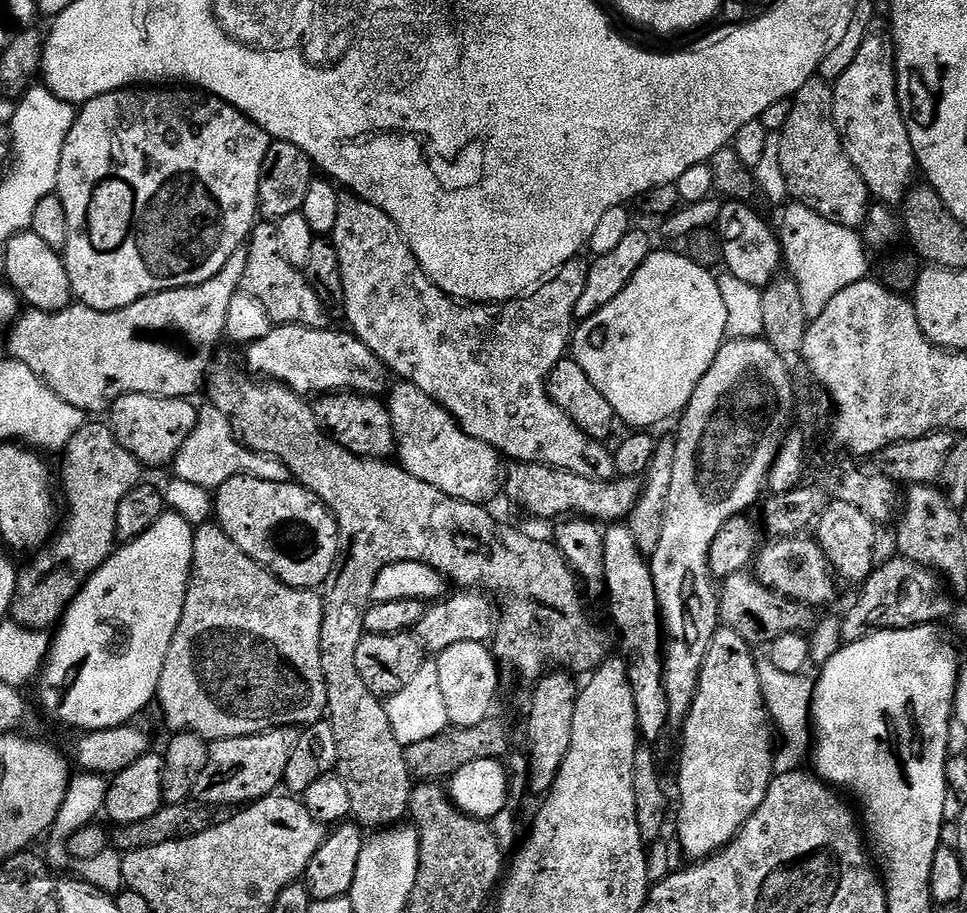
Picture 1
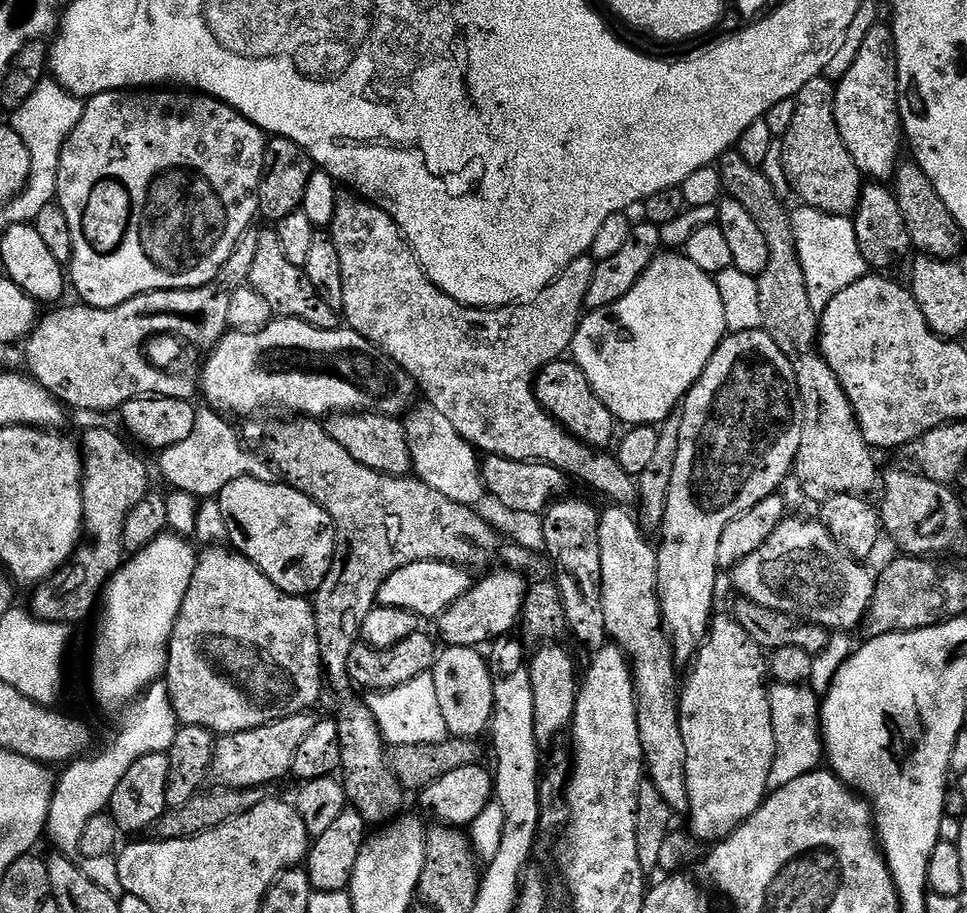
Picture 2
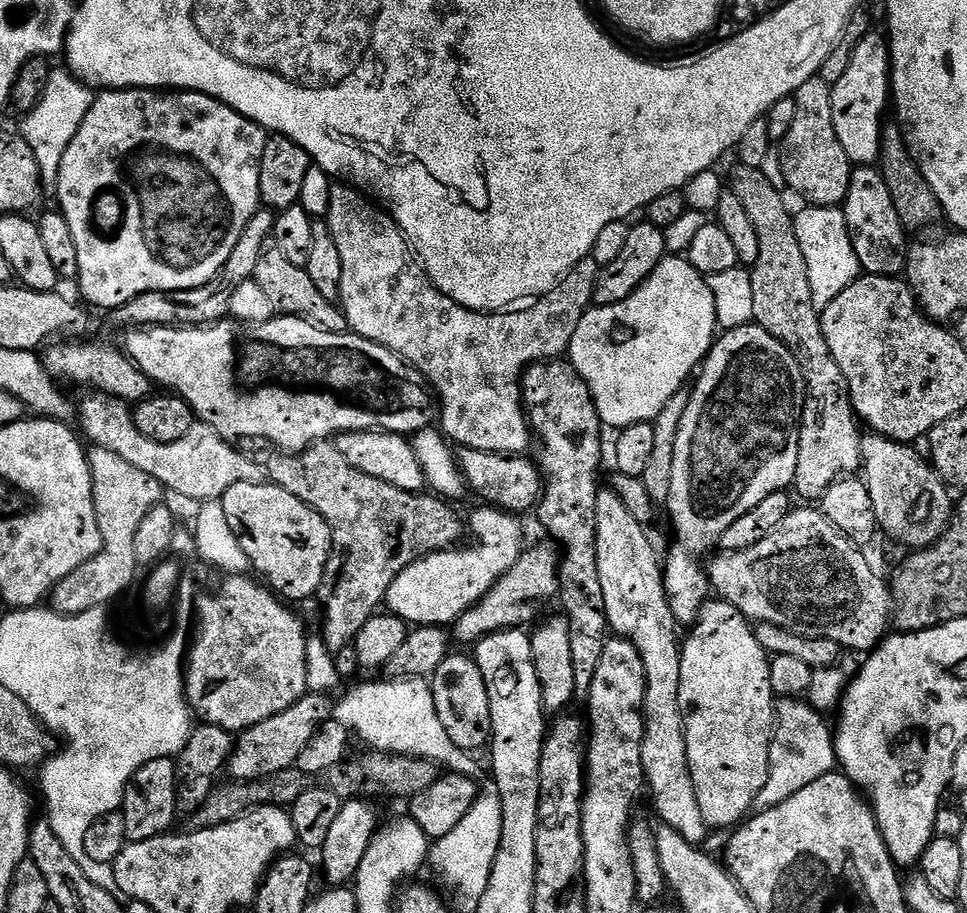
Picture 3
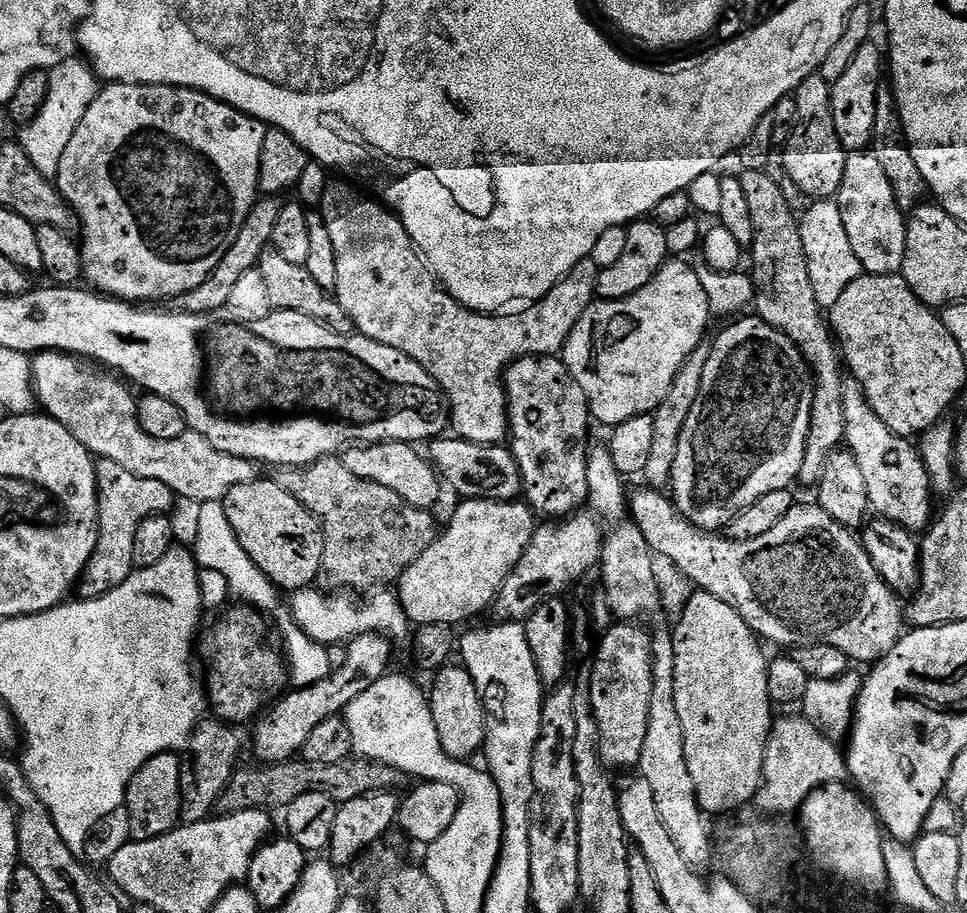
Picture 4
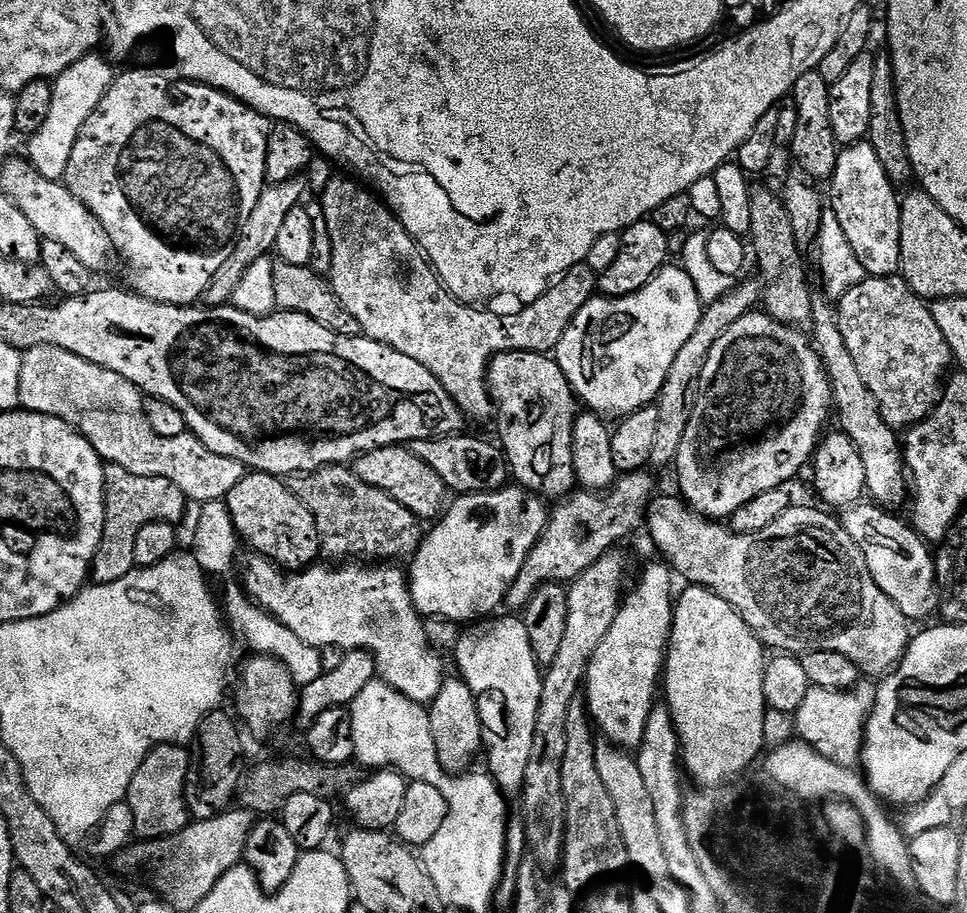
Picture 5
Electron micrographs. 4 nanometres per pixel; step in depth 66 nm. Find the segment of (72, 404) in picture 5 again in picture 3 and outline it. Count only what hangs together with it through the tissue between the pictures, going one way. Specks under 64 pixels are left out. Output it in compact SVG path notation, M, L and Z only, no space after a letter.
M91 394L92 396L88 396L84 401L79 401L78 409L79 409L79 427L84 427L83 435L93 441L91 442L93 445L96 445L100 448L106 448L108 450L114 450L116 454L120 458L126 458L126 462L130 462L130 466L138 466L138 470L144 471L146 474L150 474L150 478L158 478L158 482L163 484L165 489L169 493L177 492L180 496L185 496L188 500L196 500L195 502L203 502L206 500L219 500L226 494L226 490L230 490L230 486L234 486L238 482L250 482L251 480L255 480L257 482L263 481L265 479L264 476L264 468L260 464L255 464L252 460L247 460L246 457L243 456L242 453L239 452L239 447L233 446L229 441L225 440L224 437L220 436L213 430L209 424L195 423L192 425L192 429L190 430L190 434L186 434L186 438L178 438L178 442L166 442L165 444L159 444L158 442L154 442L150 438L146 438L146 434L142 434L142 430L138 430L138 426L136 425L136 418L133 412L133 409L129 407L125 401L118 400L114 396L106 396L103 394Z

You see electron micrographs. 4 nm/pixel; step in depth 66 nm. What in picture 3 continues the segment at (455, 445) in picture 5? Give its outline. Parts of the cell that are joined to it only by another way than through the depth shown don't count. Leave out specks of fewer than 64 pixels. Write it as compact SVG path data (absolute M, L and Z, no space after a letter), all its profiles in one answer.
M460 448L458 452L460 472L464 476L467 491L473 492L485 505L513 514L531 513L540 503L542 479L540 480L539 470L528 458L524 454L487 452L473 448Z

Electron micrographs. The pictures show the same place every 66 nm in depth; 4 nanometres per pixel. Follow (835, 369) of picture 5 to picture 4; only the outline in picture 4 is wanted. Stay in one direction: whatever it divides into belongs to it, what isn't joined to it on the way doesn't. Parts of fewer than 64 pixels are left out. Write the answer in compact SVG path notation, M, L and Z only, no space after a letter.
M854 379L844 381L842 410L846 410L846 448L858 458L871 511L879 519L894 522L913 534L923 533L934 519L934 489L919 447L909 437L894 434L894 430L874 414L866 394Z

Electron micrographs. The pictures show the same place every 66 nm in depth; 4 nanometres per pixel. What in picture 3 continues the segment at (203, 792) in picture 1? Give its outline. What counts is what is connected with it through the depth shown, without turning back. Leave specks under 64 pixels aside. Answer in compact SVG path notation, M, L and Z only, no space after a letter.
M309 694L303 696L290 710L258 722L235 737L232 755L226 765L233 780L253 780L278 774L278 770L296 767L298 758L314 738L314 734L328 720L332 719L333 701L327 695Z

